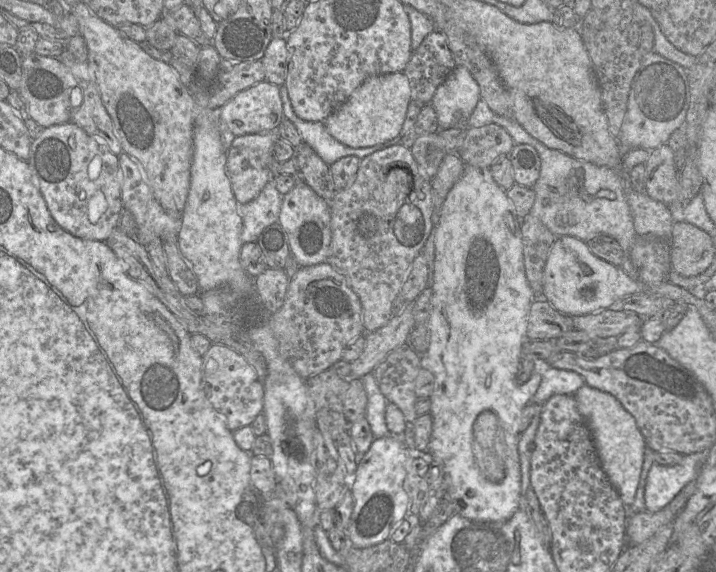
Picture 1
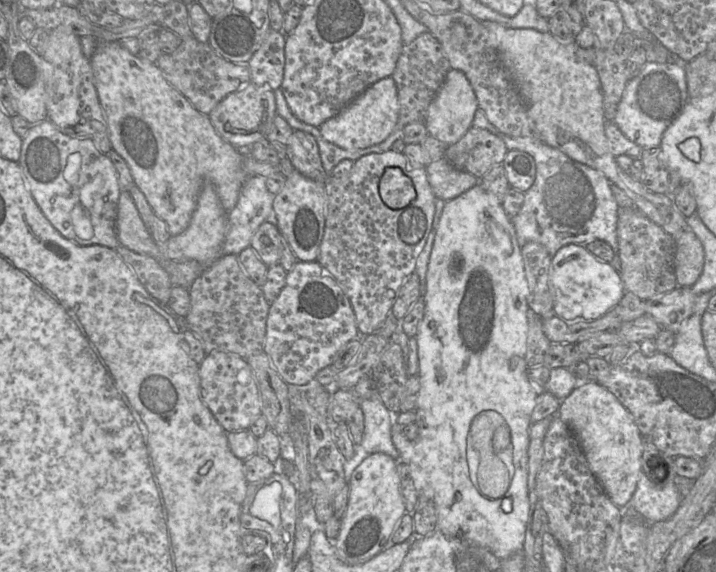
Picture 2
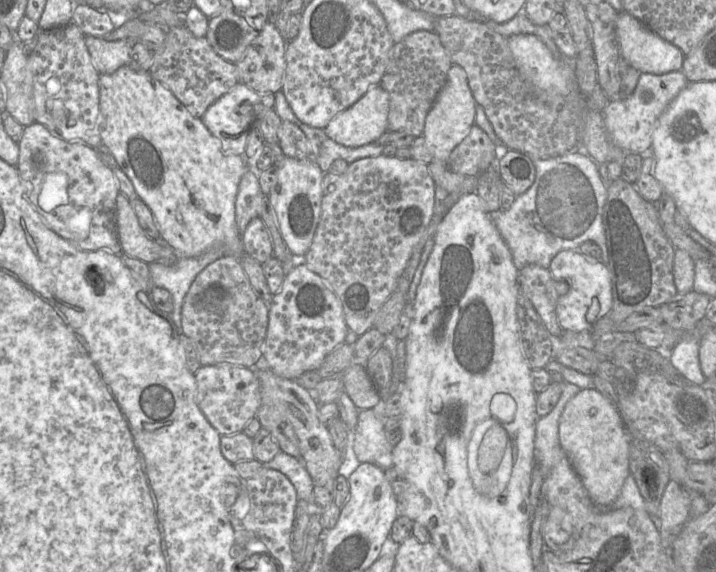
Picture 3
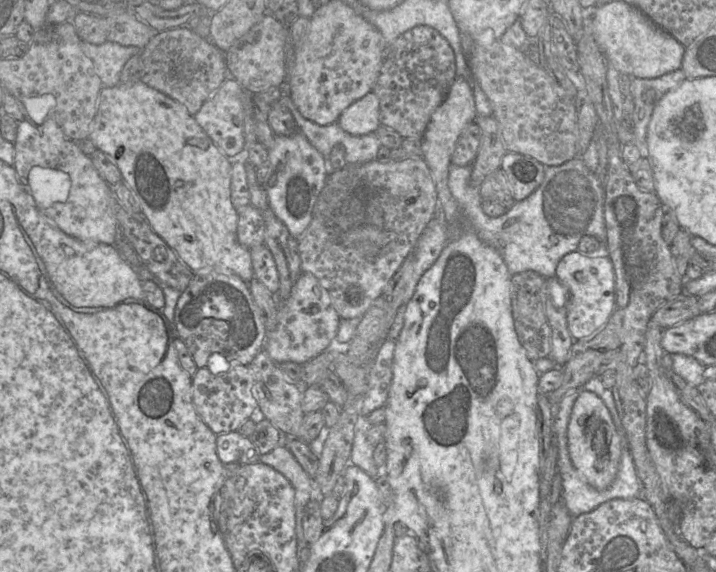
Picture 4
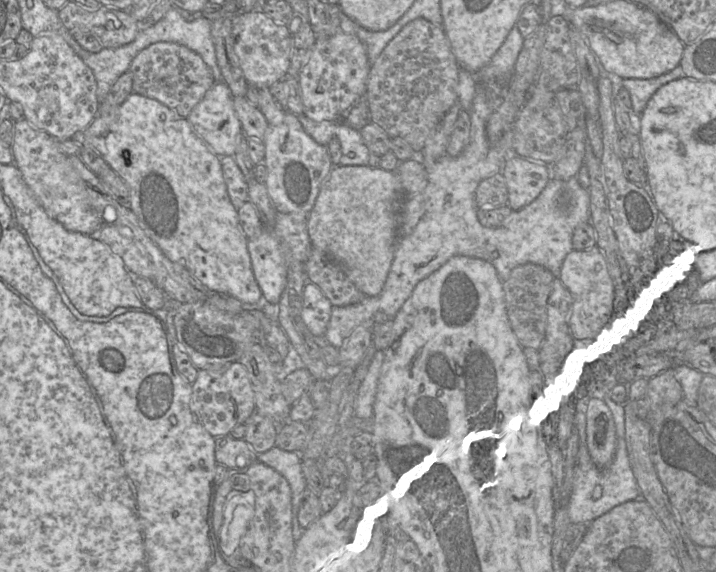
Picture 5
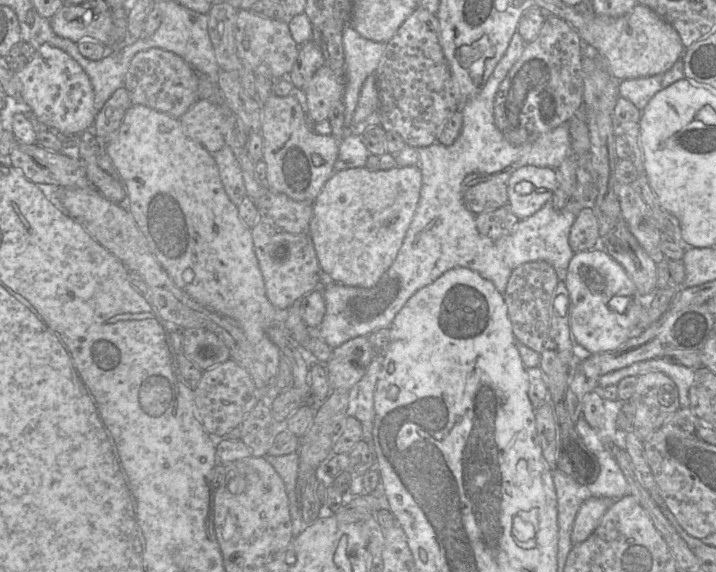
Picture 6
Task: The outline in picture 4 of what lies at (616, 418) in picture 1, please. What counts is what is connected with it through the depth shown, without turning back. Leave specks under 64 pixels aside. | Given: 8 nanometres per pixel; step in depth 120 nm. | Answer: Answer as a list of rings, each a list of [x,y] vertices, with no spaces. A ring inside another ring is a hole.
[[[580,390],[567,429],[570,459],[582,478],[597,490],[608,488],[619,467],[622,446],[612,417],[602,399],[588,390]]]

